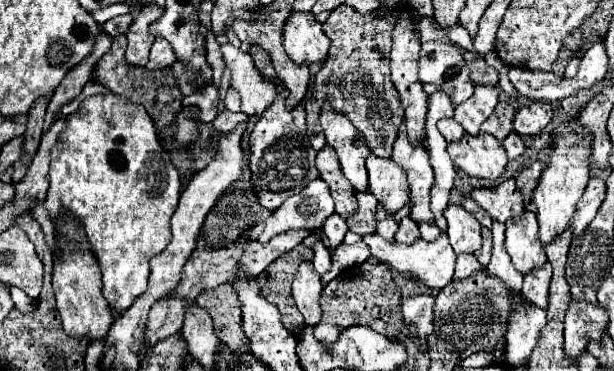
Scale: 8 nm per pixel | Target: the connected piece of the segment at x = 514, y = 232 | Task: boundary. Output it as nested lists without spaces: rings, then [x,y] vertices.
[[[524,212],[518,222],[506,222],[506,242],[504,242],[504,246],[506,246],[506,252],[512,258],[514,268],[520,274],[530,274],[534,268],[540,268],[540,266],[546,264],[546,252],[544,252],[544,248],[540,246],[540,240],[538,240],[538,222],[536,222],[534,212]]]

